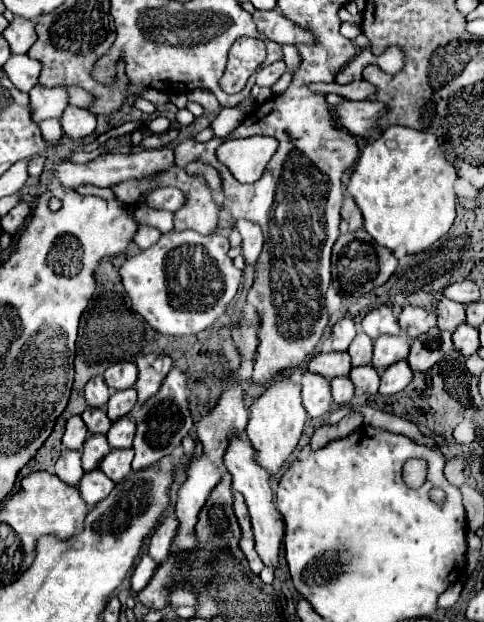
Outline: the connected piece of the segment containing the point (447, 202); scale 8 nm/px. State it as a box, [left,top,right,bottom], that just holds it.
[348,126,456,254]

